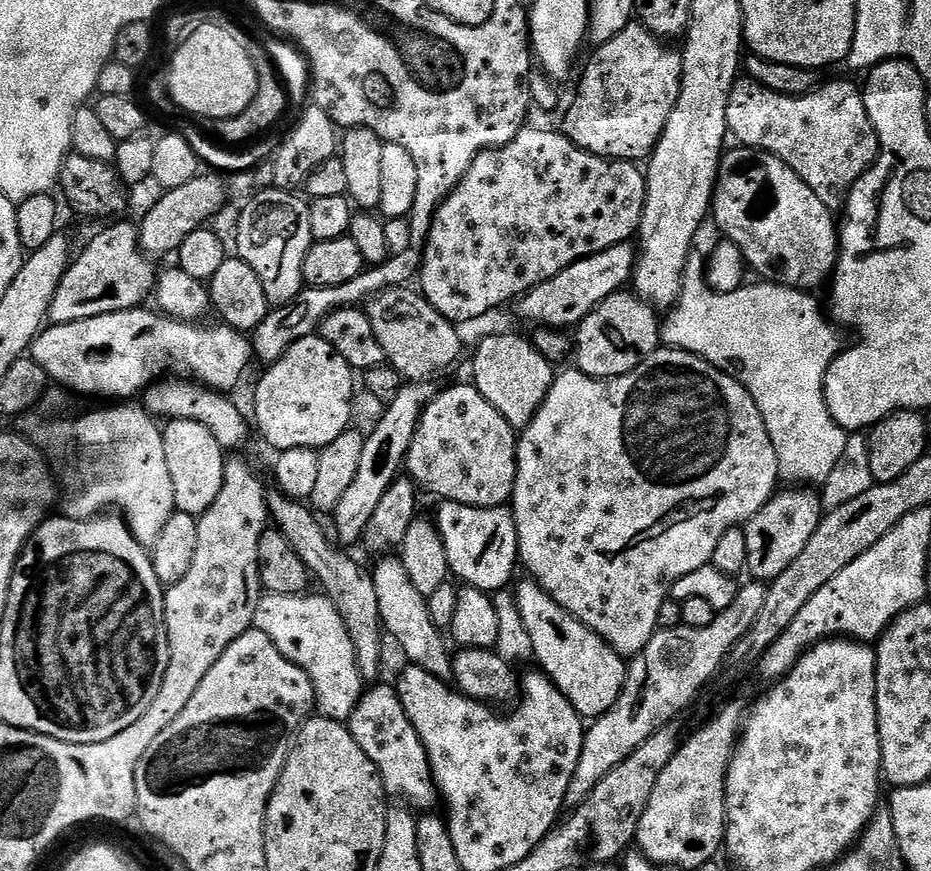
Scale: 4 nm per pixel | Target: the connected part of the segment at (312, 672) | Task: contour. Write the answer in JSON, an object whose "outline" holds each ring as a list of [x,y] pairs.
{"outline":[[[261,595],[254,614],[254,626],[262,630],[262,634],[266,634],[290,662],[306,670],[314,686],[319,715],[347,722],[366,691],[366,681],[360,676],[354,642],[346,630],[346,622],[342,622],[342,614],[338,614],[334,602],[327,596],[312,595]]]}

